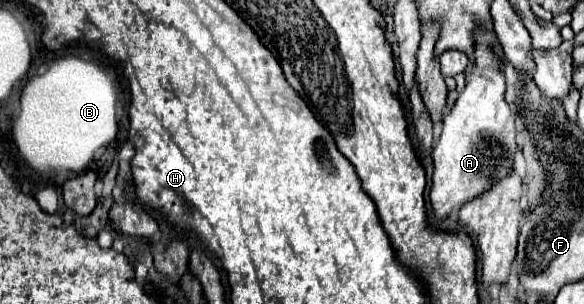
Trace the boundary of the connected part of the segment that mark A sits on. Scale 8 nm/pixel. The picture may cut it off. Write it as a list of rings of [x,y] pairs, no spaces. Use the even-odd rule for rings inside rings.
[[[476,30],[476,64],[468,70],[468,84],[458,96],[454,108],[444,118],[444,128],[438,146],[434,148],[434,176],[432,176],[432,188],[430,188],[430,204],[436,218],[446,218],[454,206],[462,206],[468,200],[476,198],[484,190],[490,188],[492,182],[502,178],[504,174],[510,174],[512,158],[516,152],[516,128],[514,128],[514,112],[504,100],[504,76],[500,74],[502,60],[496,60],[492,54],[492,42],[496,40],[494,32],[488,30]]]

